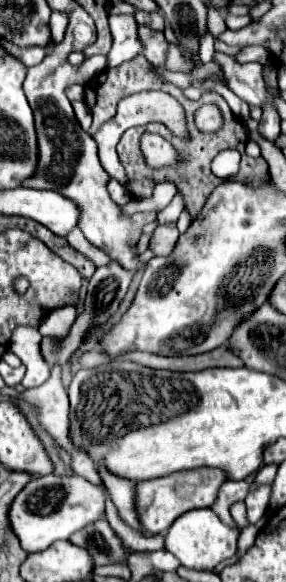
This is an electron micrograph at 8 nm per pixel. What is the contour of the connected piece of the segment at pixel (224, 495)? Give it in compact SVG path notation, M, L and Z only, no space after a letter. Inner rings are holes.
M228 480L228 482L224 482L224 484L220 486L220 492L218 492L218 496L216 496L214 504L212 504L212 512L216 512L216 516L220 516L220 520L222 520L226 526L236 528L238 532L240 532L242 528L238 528L238 524L232 520L232 516L230 516L230 506L238 502L238 500L244 500L244 498L248 496L248 488L250 488L250 484L248 484L246 480L238 480L238 482Z

